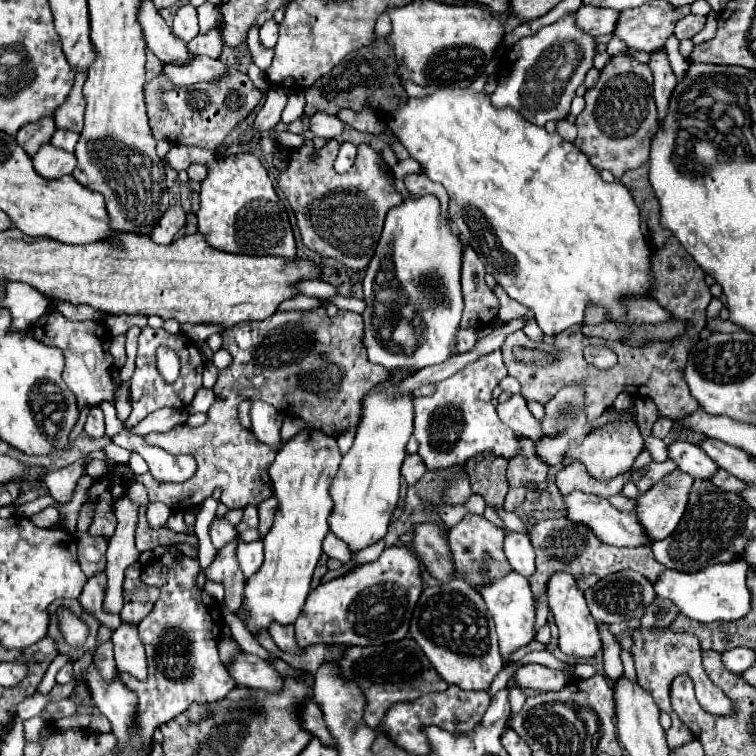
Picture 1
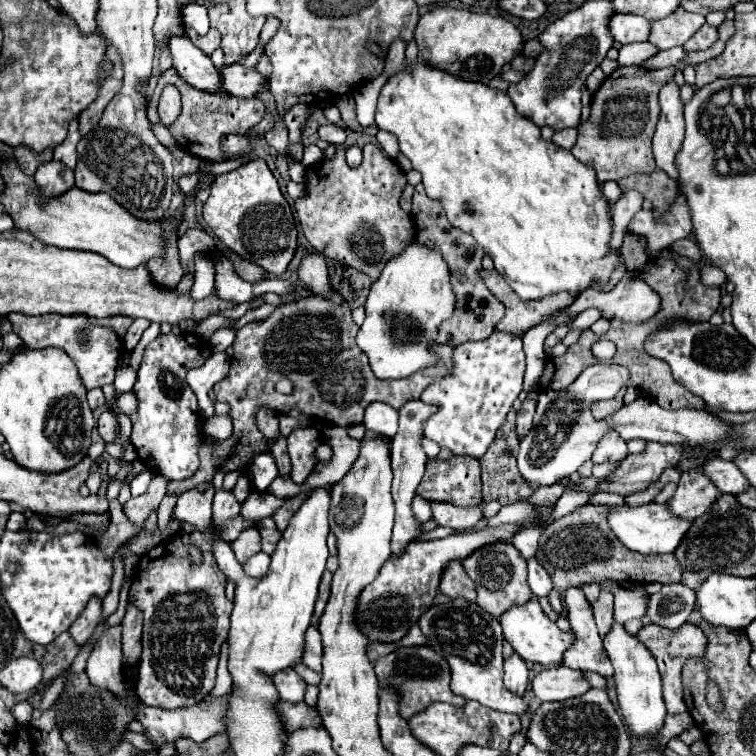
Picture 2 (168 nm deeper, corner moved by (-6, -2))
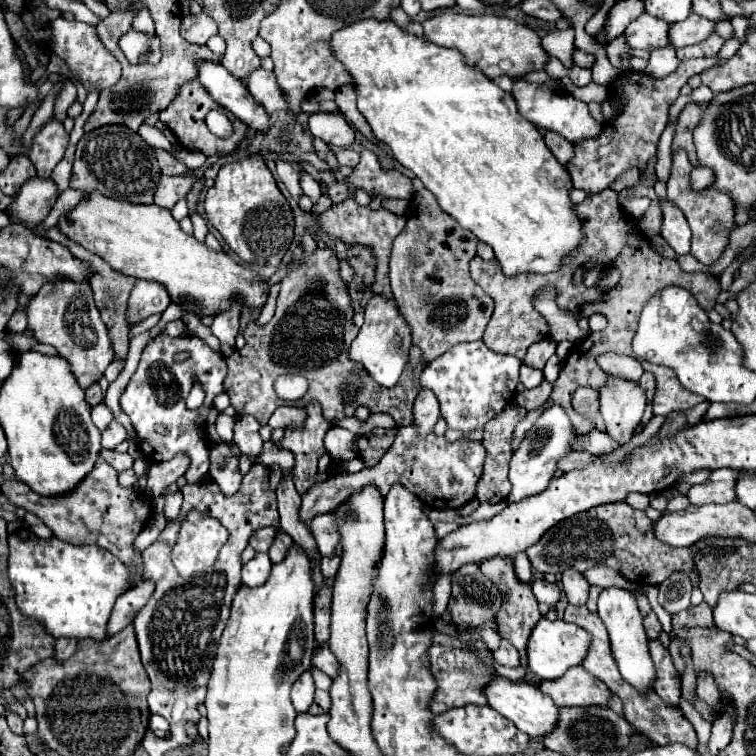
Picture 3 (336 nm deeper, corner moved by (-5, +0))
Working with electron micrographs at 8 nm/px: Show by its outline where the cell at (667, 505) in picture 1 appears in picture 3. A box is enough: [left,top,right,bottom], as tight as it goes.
[687,468,747,504]

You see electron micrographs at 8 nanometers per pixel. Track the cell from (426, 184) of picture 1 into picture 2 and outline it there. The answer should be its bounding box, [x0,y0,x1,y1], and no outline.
[412,184,506,346]

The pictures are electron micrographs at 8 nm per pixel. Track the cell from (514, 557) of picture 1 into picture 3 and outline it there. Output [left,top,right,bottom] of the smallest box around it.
[533,580,561,606]

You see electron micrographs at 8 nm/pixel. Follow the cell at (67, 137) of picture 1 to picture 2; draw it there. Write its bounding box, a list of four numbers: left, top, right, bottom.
[54,120,80,168]

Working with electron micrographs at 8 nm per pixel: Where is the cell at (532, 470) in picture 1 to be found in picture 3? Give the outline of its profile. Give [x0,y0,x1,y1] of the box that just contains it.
[515,380,553,410]

